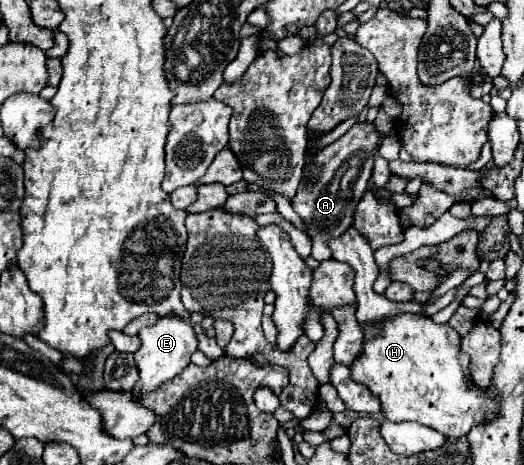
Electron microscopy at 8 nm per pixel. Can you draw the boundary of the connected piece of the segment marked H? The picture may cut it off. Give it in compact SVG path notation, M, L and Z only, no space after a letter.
M397 315L393 319L385 319L381 333L371 329L365 333L363 355L355 359L351 373L355 381L367 385L371 393L381 399L381 413L385 419L393 423L417 421L443 433L447 439L461 439L471 427L499 415L499 397L489 395L487 389L467 381L469 357L461 353L459 341L457 331L453 331L449 325L437 325L425 315Z

